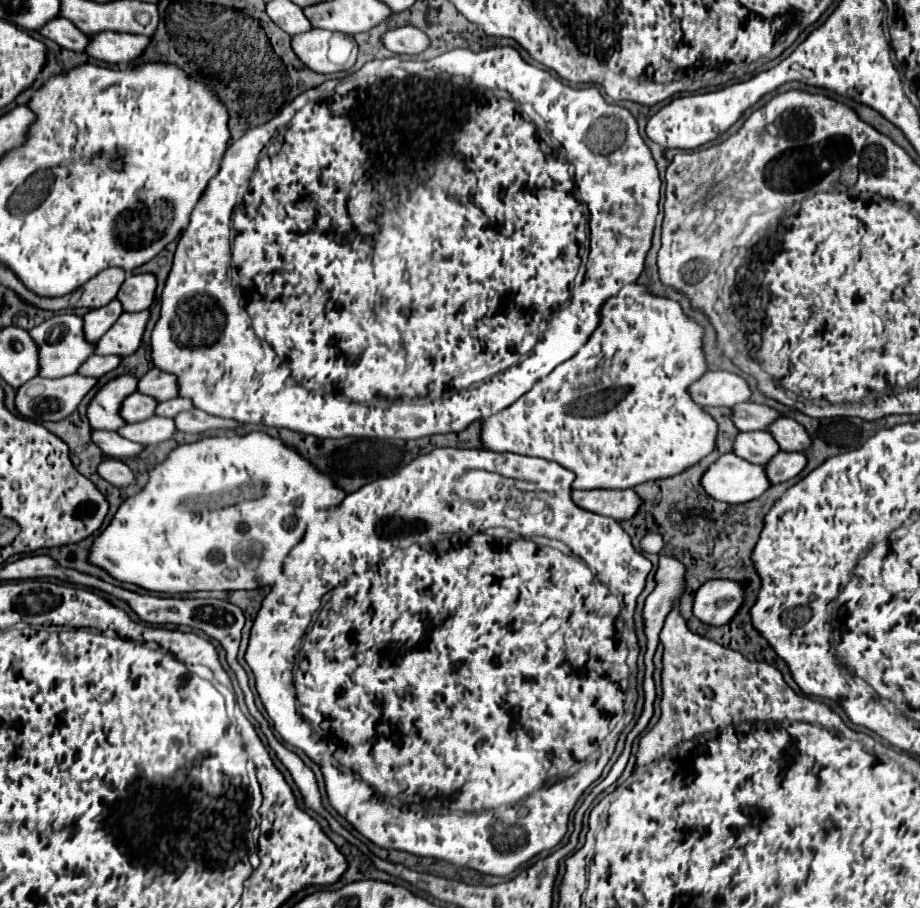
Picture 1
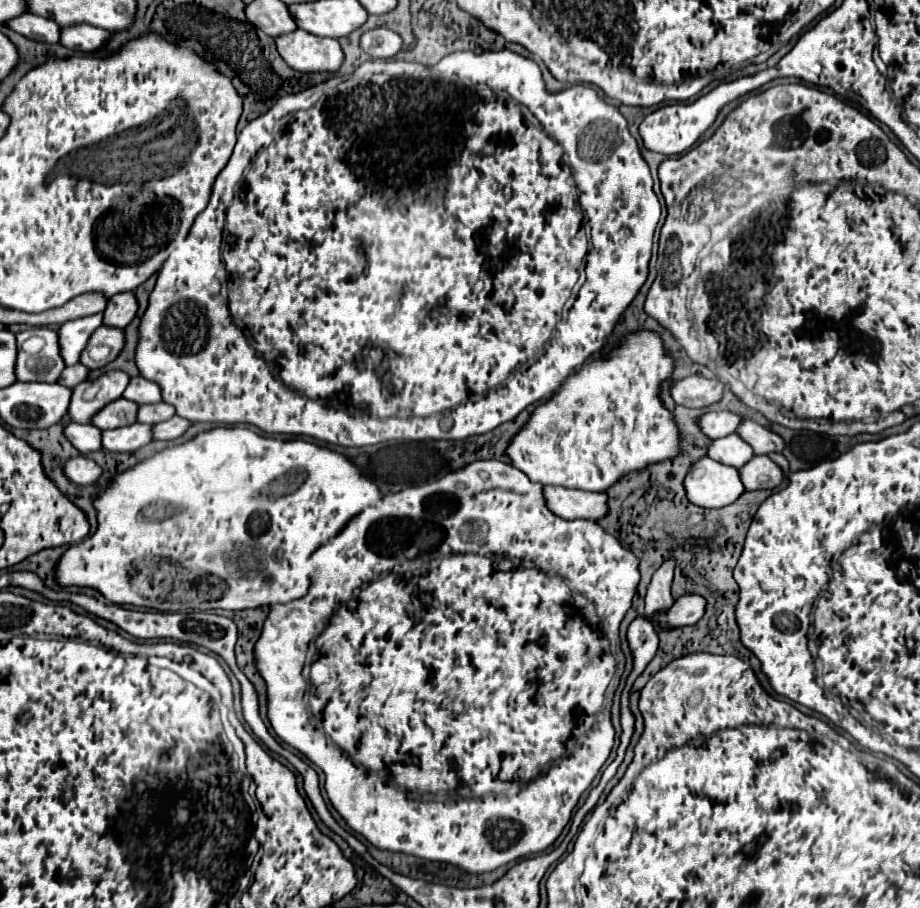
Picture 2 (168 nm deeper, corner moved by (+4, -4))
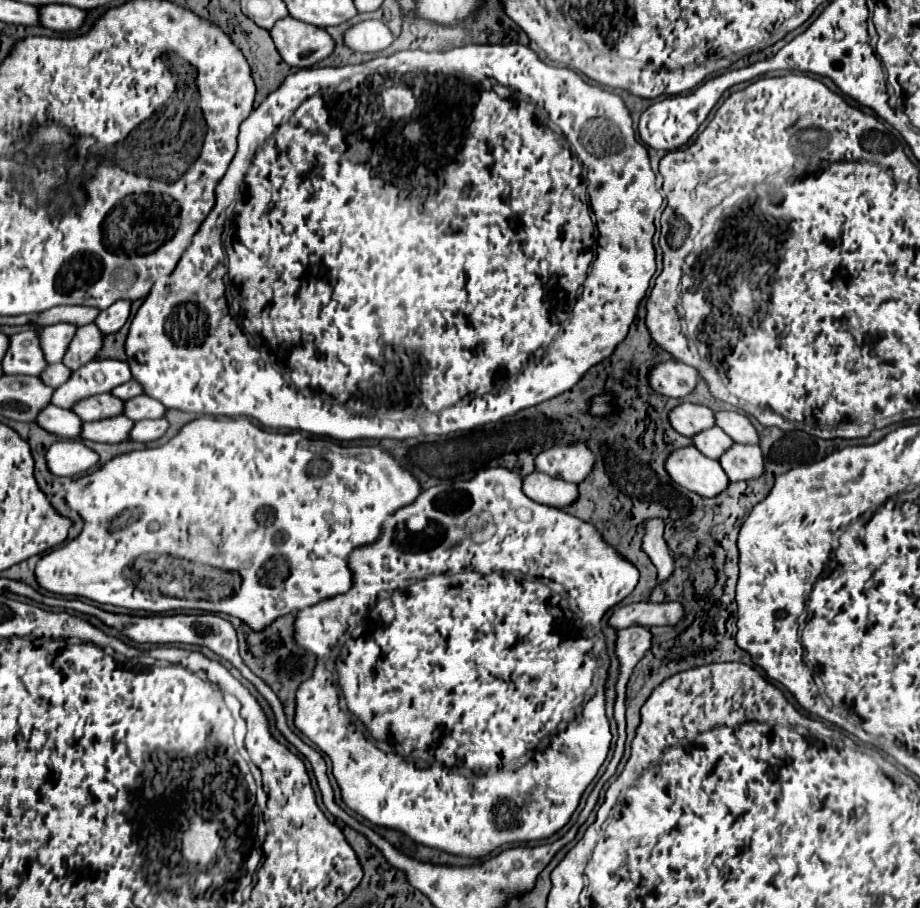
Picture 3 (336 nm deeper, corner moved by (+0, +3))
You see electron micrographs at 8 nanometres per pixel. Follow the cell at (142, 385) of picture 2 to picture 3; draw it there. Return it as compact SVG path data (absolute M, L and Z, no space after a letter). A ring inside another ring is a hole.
M130 380L130 382L126 382L126 384L116 386L116 390L112 390L110 394L112 394L112 396L116 396L116 398L120 398L120 400L130 400L130 398L134 398L134 396L140 396L140 394L142 394L142 386L140 386L138 382Z

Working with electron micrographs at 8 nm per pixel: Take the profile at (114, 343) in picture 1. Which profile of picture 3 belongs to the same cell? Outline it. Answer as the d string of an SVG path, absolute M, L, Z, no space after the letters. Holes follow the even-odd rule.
M94 324L80 326L64 354L62 364L68 366L70 370L76 370L76 368L88 364L90 360L94 360L100 346L102 346L102 332Z

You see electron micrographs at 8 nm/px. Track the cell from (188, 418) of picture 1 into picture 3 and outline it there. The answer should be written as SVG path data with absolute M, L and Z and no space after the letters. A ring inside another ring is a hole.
M164 418L140 420L140 422L134 422L130 442L152 442L152 440L158 440L160 436L164 436L166 430L168 430L168 422Z

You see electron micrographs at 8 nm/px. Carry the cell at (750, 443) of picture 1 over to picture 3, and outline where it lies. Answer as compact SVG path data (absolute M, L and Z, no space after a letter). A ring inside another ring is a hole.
M712 426L708 430L702 430L700 434L692 436L692 444L708 458L718 460L720 454L724 454L734 442L732 438L728 438L718 426Z

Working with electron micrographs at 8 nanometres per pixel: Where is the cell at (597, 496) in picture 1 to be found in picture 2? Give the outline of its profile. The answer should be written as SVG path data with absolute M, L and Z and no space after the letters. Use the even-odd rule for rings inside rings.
M544 487L544 497L548 509L564 519L592 519L598 521L608 513L608 495L606 493L588 493L580 489L566 487Z

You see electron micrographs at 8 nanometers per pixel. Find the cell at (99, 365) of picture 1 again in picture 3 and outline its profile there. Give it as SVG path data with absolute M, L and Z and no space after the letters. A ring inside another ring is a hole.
M50 364L48 370L44 370L44 374L40 374L40 380L52 388L58 388L60 384L64 384L70 378L70 370L64 364Z

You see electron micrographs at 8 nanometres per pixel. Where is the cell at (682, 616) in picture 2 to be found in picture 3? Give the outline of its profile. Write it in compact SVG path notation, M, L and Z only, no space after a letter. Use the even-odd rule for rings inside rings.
M638 602L630 606L614 608L612 616L608 618L608 626L614 630L630 628L630 626L674 626L682 618L682 606L678 602L664 602L664 604L648 604Z

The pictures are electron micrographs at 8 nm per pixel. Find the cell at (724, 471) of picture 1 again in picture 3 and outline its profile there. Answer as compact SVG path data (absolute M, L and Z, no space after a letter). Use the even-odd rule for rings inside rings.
M694 446L674 450L664 468L676 484L706 498L720 494L728 486L728 478L720 464L700 454Z

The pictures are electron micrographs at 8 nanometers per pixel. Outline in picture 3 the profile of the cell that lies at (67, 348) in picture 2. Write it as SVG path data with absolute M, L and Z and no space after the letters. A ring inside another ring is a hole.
M54 324L54 326L46 326L38 330L40 348L44 350L44 358L48 358L48 364L62 362L62 356L74 332L76 332L76 326L72 324Z

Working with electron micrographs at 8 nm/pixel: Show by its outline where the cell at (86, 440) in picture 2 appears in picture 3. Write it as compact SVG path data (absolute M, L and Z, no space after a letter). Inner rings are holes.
M48 404L44 410L40 410L36 424L40 424L50 434L56 434L58 438L66 440L80 438L82 420L76 414L72 414L72 410L60 410L54 404Z

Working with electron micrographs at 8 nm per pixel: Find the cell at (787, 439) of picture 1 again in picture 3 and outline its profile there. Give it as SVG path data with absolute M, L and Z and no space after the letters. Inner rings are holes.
M716 412L718 428L722 428L734 442L742 444L758 444L758 434L750 420L738 412Z

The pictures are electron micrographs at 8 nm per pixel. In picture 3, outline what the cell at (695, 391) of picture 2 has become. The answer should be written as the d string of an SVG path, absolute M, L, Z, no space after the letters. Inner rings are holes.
M668 360L654 364L648 372L648 380L652 384L652 390L670 398L680 398L696 388L698 372L684 362Z

